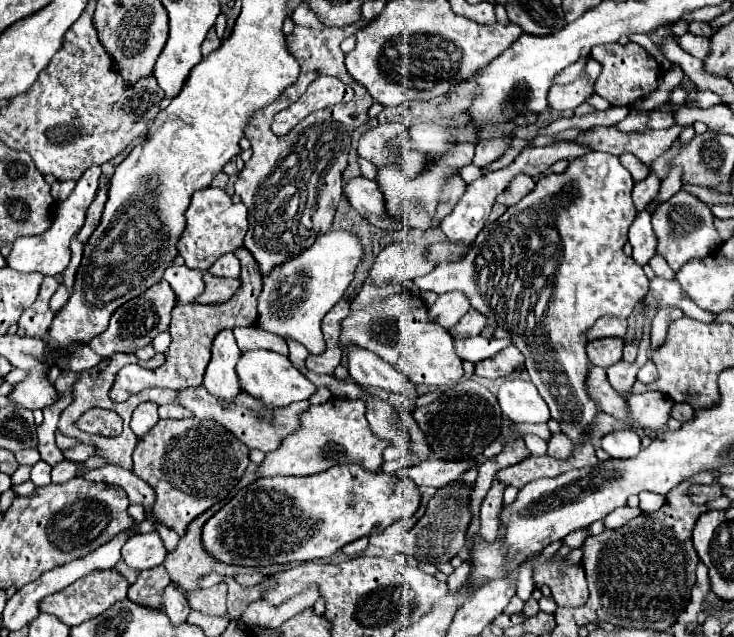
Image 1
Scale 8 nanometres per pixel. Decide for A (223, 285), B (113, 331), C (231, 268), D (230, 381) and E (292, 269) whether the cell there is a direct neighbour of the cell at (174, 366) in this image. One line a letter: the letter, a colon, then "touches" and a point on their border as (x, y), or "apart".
A: touches (224, 300)
B: touches (170, 316)
C: touches (239, 262)
D: touches (210, 352)
E: touches (256, 299)

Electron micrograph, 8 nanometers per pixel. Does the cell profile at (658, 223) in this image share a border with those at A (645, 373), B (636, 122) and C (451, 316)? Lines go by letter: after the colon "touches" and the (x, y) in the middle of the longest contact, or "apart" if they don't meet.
A: apart
B: apart
C: apart

